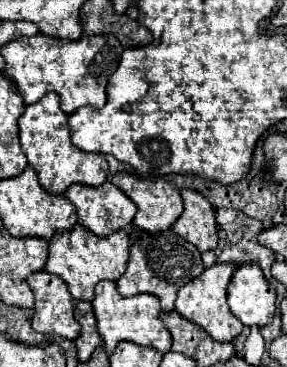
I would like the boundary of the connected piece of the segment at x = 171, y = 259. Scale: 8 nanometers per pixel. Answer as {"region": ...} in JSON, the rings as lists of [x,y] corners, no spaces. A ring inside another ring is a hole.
{"region":[[[167,229],[161,233],[143,233],[139,241],[131,245],[127,271],[117,279],[115,285],[123,297],[133,297],[139,293],[153,293],[161,299],[163,311],[171,311],[177,299],[177,291],[191,279],[199,277],[203,269],[205,267],[203,267],[201,253],[197,251],[197,247],[185,241],[183,237],[179,237],[173,229]]]}

